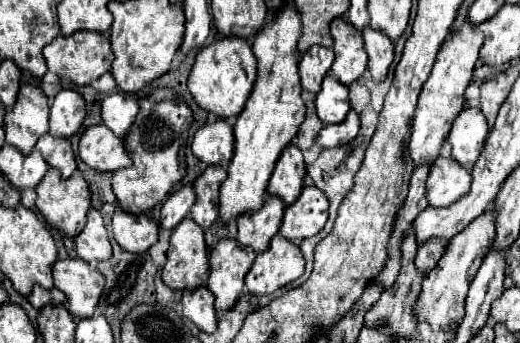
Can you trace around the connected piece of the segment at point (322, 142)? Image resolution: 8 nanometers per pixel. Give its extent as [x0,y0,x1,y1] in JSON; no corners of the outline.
[316,108,360,148]

